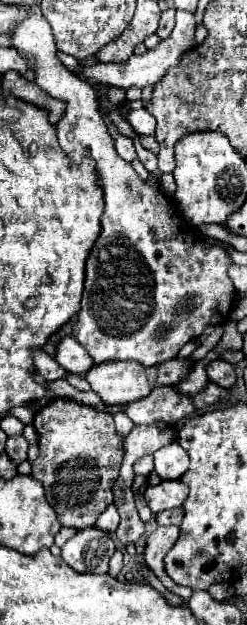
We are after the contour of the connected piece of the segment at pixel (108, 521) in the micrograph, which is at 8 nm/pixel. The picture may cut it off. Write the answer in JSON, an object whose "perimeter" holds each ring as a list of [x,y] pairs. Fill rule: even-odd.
{"perimeter":[[[110,505],[110,507],[98,517],[98,521],[96,521],[94,527],[100,529],[100,531],[106,531],[106,533],[114,533],[116,527],[118,527],[118,521],[120,521],[118,511],[116,511],[114,505]]]}

